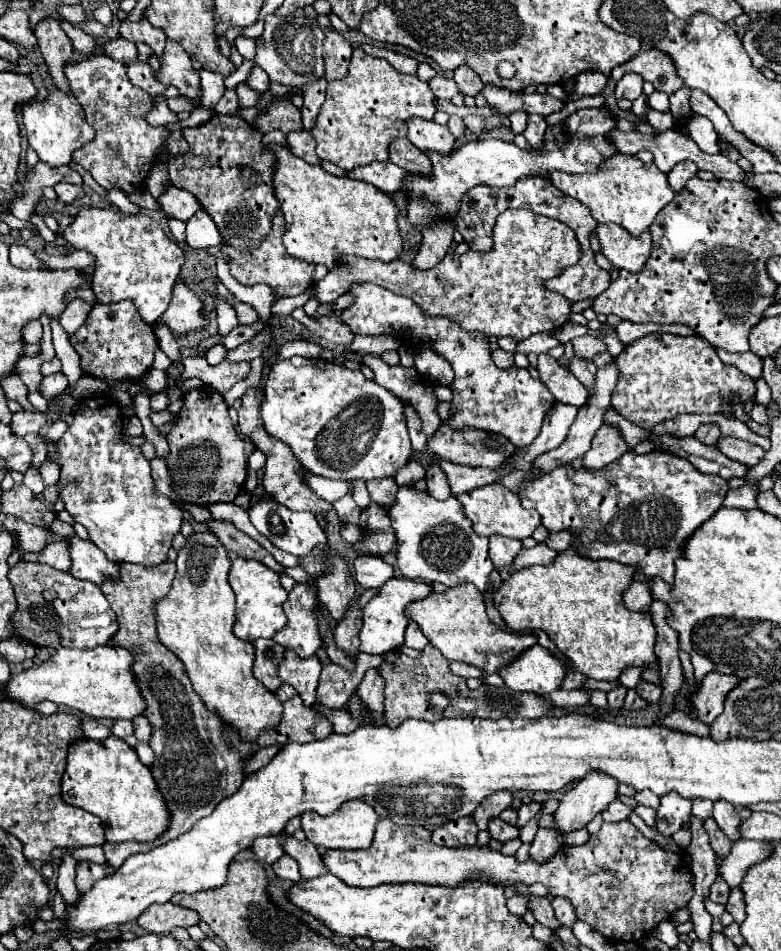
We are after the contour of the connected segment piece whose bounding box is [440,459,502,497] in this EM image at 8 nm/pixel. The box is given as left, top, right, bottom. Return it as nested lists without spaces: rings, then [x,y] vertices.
[[[440,459],[440,463],[448,475],[452,497],[458,497],[476,487],[490,485],[502,477],[502,473],[498,469],[466,469],[462,465],[450,465],[450,461],[442,461],[442,459]]]

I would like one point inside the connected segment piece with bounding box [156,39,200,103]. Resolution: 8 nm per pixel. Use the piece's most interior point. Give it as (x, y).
(177, 69)

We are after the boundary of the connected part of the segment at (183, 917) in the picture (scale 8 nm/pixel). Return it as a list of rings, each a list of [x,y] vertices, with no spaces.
[[[152,905],[150,909],[146,909],[146,913],[142,913],[142,917],[138,919],[140,927],[148,933],[156,933],[156,935],[168,935],[174,927],[192,927],[198,925],[200,917],[196,911],[186,909],[186,907],[176,907],[176,905]]]

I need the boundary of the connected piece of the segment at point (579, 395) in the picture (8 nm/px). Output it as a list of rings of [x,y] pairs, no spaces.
[[[538,355],[538,371],[540,381],[550,389],[550,393],[560,403],[570,403],[576,407],[582,407],[588,399],[586,387],[564,367],[556,363],[550,355]]]

